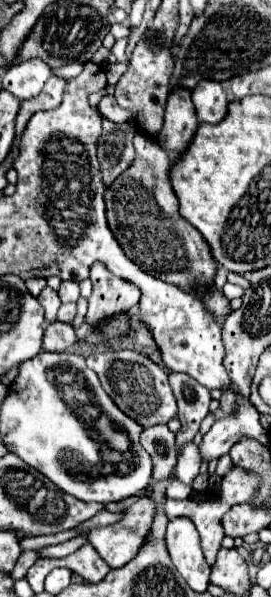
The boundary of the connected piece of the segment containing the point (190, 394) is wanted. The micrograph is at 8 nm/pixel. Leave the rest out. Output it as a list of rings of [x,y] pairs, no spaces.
[[[170,372],[170,386],[178,400],[178,418],[182,422],[182,428],[176,434],[176,448],[180,454],[184,444],[194,440],[200,422],[208,414],[210,390],[192,380],[188,374],[176,374],[176,372]]]

